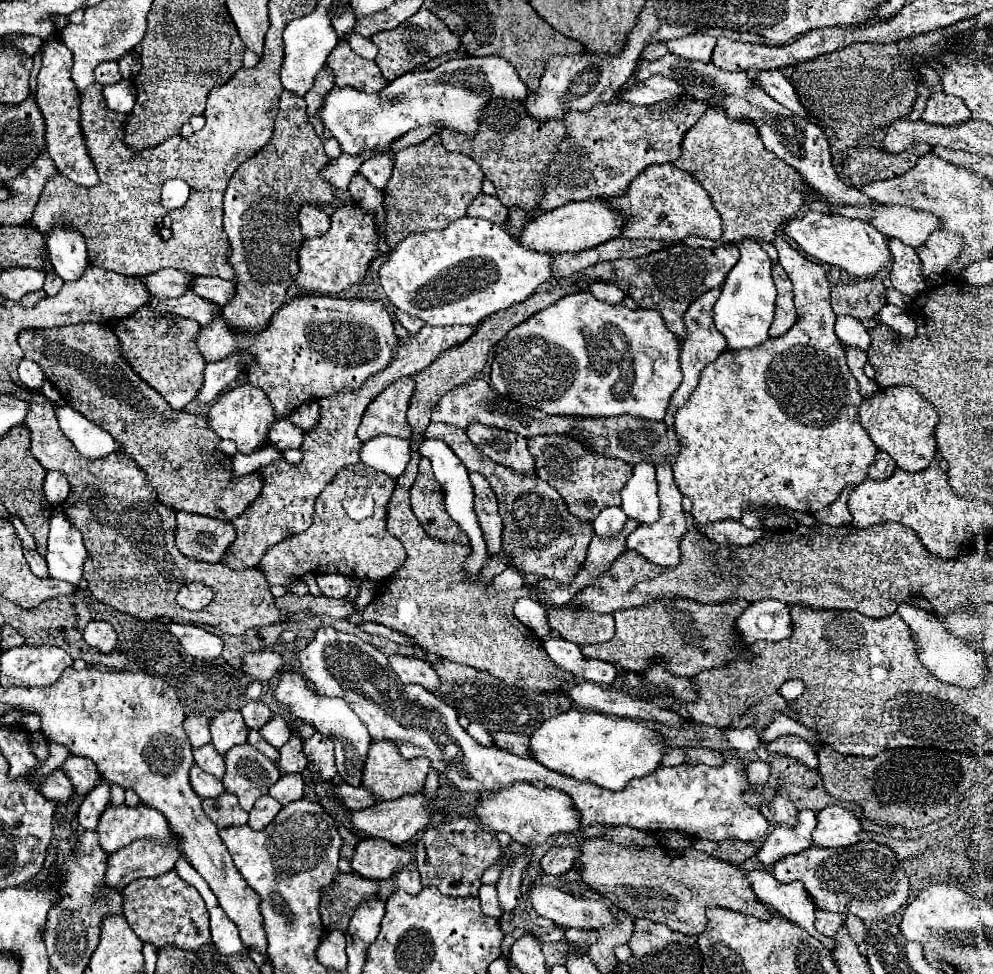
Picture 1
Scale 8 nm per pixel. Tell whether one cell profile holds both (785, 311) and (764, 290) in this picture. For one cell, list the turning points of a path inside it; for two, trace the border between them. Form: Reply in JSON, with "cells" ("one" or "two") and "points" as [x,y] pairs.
{"cells":"two","points":[[769,338],[768,331],[770,330],[770,327],[772,326],[774,320],[775,302],[777,297],[777,289],[771,274],[771,268],[773,264]]}

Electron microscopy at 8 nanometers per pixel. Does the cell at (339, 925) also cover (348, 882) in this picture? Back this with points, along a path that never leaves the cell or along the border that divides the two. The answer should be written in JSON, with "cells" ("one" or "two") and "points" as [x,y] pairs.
{"cells":"one","points":[[338,903]]}

